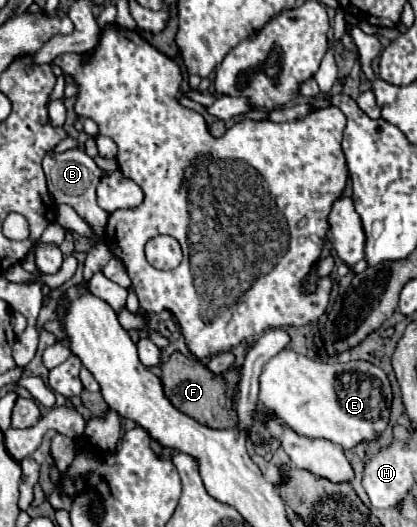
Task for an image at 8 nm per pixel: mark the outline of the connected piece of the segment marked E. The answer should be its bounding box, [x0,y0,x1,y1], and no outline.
[260,349,392,449]

